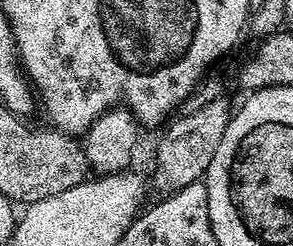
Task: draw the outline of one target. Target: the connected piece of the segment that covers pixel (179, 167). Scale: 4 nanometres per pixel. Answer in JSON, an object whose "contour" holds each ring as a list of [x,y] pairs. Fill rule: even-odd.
{"contour":[[[223,98],[212,100],[176,120],[161,139],[156,151],[154,175],[150,178],[153,190],[169,195],[189,183],[201,180],[211,165],[212,157],[223,139],[224,129],[232,116],[232,107]],[[154,183],[154,185],[153,185]]]}

